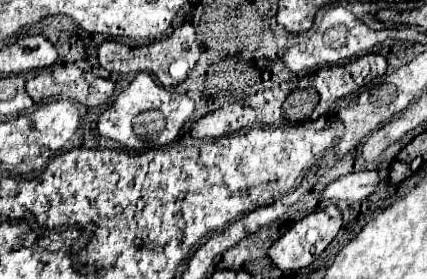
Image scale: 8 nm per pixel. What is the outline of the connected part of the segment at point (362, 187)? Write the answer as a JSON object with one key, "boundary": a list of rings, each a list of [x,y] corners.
{"boundary":[[[356,171],[348,173],[323,189],[322,200],[336,199],[336,201],[362,201],[368,199],[380,185],[380,173],[374,171]]]}

